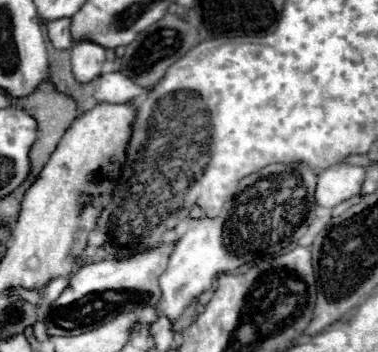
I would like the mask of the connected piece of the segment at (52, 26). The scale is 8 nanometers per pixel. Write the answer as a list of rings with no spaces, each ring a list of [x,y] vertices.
[[[59,18],[59,20],[51,20],[47,24],[47,32],[49,32],[49,40],[55,48],[63,50],[63,48],[71,48],[73,46],[73,36],[71,36],[71,18]]]

